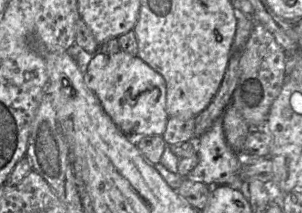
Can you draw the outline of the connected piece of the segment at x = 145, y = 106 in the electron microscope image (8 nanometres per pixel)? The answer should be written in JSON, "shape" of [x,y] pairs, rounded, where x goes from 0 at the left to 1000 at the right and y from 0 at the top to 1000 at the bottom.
{"shape":[[[404,235],[371,258],[321,239],[288,272],[278,385],[377,582],[424,643],[536,638],[546,620],[560,559],[550,385],[533,347],[454,258],[437,263]]]}

